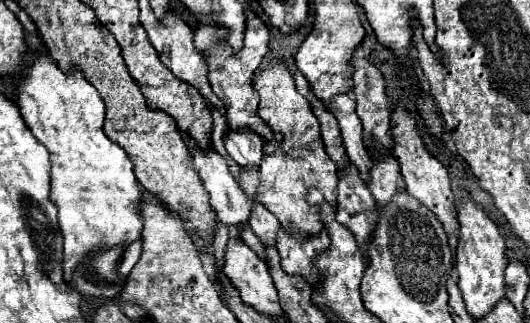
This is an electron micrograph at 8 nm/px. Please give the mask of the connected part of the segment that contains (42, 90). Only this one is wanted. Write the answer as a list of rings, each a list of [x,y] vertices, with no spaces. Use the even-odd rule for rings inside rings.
[[[42,53],[34,59],[28,73],[18,79],[18,107],[22,119],[26,121],[28,129],[36,135],[36,139],[48,149],[52,159],[52,203],[58,207],[58,223],[64,237],[64,281],[72,281],[74,269],[86,259],[90,253],[106,251],[112,247],[120,247],[122,251],[128,249],[134,241],[142,237],[142,189],[134,175],[134,165],[128,153],[110,141],[104,135],[104,101],[98,91],[80,77],[80,73],[72,71],[66,75],[60,67],[50,59],[48,53]]]

